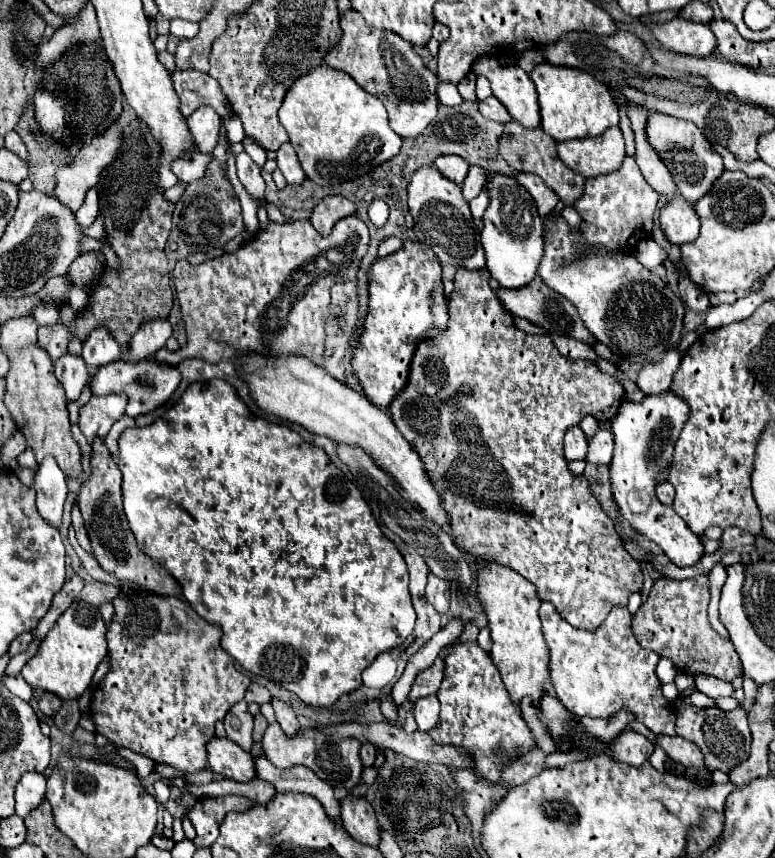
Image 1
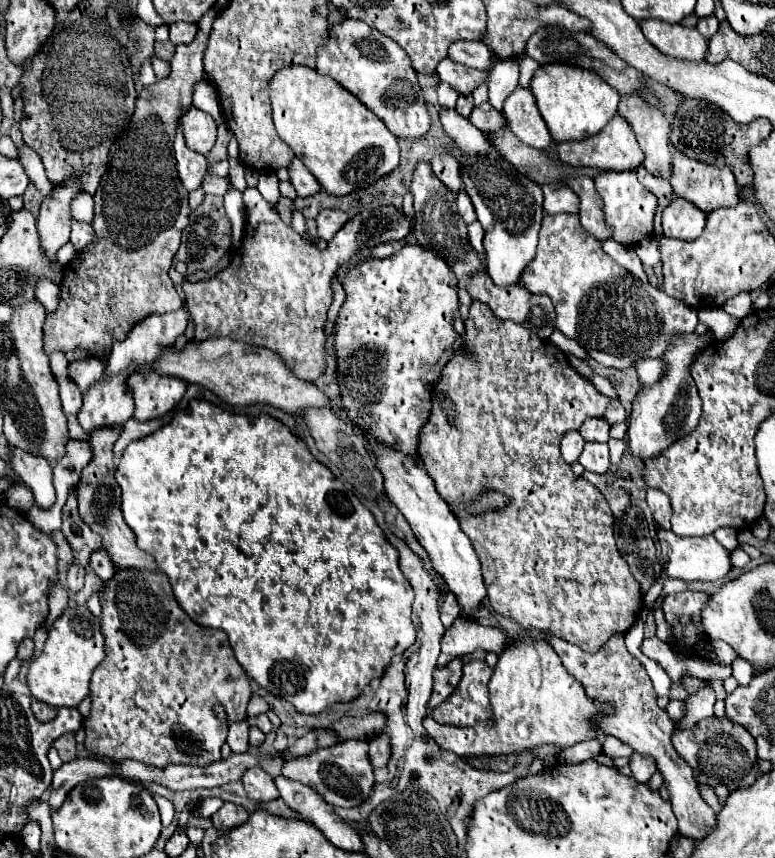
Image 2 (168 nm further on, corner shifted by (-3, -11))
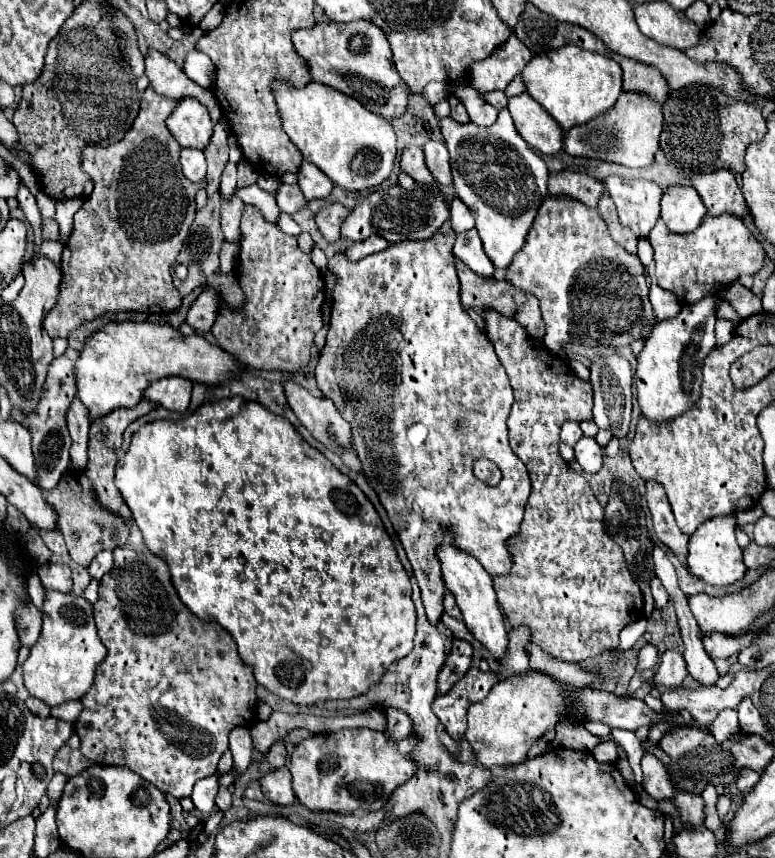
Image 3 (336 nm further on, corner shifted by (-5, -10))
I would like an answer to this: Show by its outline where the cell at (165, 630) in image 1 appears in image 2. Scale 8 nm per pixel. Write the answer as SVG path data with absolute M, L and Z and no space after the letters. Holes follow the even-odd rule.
M116 571L100 591L100 603L106 659L96 667L90 683L92 711L84 719L86 749L112 761L136 759L156 767L166 767L170 763L210 765L220 761L220 747L226 741L228 725L246 719L246 705L252 695L248 675L236 661L226 633L194 623L178 605L168 577L162 571ZM218 703L226 711L226 721L218 719L214 713L214 705Z

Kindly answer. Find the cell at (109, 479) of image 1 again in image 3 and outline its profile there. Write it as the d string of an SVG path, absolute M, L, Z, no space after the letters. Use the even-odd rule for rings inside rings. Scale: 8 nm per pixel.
M142 398L138 406L134 408L116 408L114 412L110 412L110 416L102 416L102 420L94 420L90 424L90 442L88 442L88 464L86 464L86 476L92 480L94 484L94 490L98 494L98 502L120 514L124 520L132 520L130 516L130 508L126 506L126 502L122 500L122 494L118 492L116 484L114 484L114 468L116 468L116 462L118 462L118 450L122 446L122 434L126 430L128 424L132 424L134 420L138 420L140 416L146 416L150 410L158 408L158 404L150 404L150 400Z

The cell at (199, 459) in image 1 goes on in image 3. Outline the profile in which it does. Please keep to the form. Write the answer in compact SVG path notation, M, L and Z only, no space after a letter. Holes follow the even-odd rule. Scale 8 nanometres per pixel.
M234 396L234 398L224 398L224 400L216 400L216 402L206 402L202 404L194 414L182 418L182 420L158 420L158 422L150 422L146 426L142 426L134 436L132 436L132 444L128 448L128 452L118 460L118 466L116 466L116 486L118 490L122 492L128 508L132 510L132 518L136 522L136 526L140 528L142 536L144 536L144 542L148 546L148 550L152 554L156 554L158 558L162 558L168 568L170 568L170 574L172 574L172 584L180 596L180 600L204 622L218 622L224 630L230 632L230 636L234 638L236 646L238 646L238 654L240 658L254 668L254 676L258 680L258 684L262 684L266 690L270 690L272 694L280 696L280 698L288 698L290 702L294 704L302 704L302 706L310 706L314 704L316 700L336 700L336 698L354 698L354 696L360 696L364 694L374 682L378 682L382 678L382 674L386 672L386 668L392 664L392 662L398 662L400 658L404 658L406 654L410 654L410 650L414 648L414 634L416 634L416 610L414 610L414 602L410 598L412 594L412 584L410 584L410 578L406 574L406 570L402 568L398 556L396 556L396 550L394 550L394 544L388 536L388 532L384 530L384 524L376 512L376 508L372 506L372 502L364 496L364 492L346 476L342 474L338 468L334 468L334 464L320 452L316 450L314 446L310 446L308 442L302 440L302 436L296 432L296 428L284 418L284 416L278 416L278 414L272 414L270 410L266 410L262 404L258 402L250 402L250 400L244 400L240 396Z

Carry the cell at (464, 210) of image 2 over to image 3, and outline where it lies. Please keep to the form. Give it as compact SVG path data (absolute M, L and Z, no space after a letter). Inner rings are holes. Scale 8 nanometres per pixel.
M454 198L452 204L450 204L450 228L456 234L474 228L474 216L472 216L472 212L458 198Z

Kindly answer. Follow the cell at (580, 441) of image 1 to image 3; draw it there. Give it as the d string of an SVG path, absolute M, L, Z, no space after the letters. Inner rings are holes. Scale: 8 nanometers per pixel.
M566 422L566 424L562 424L562 430L560 430L560 440L562 442L566 442L568 446L574 446L580 438L582 438L582 430L580 430L578 422Z

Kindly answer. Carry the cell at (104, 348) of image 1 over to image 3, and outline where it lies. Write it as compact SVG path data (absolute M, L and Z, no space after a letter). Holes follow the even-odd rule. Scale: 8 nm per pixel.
M66 348L66 352L50 362L46 384L42 398L38 402L38 408L28 414L28 430L32 434L32 452L38 468L38 486L42 490L52 490L60 478L68 472L70 464L70 434L66 424L66 412L76 396L76 380L74 380L74 362L78 360L78 352L72 348Z

